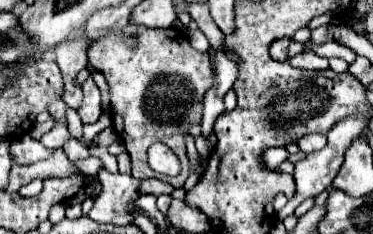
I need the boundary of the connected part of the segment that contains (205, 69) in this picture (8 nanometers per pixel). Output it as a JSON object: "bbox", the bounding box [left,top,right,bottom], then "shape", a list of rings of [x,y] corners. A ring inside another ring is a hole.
{"bbox":[88,25,212,189],"shape":[[[128,25],[122,29],[120,35],[106,35],[102,39],[98,39],[90,49],[88,49],[88,59],[90,65],[98,71],[104,73],[104,77],[110,83],[110,103],[112,103],[112,125],[116,135],[120,137],[120,141],[126,145],[126,151],[132,157],[132,175],[136,179],[148,179],[155,177],[170,183],[174,189],[182,187],[186,177],[188,177],[188,157],[186,157],[186,149],[184,149],[184,135],[188,133],[188,125],[190,123],[200,123],[202,117],[202,99],[204,93],[208,91],[208,85],[212,85],[212,71],[210,71],[210,59],[208,53],[200,53],[196,49],[190,47],[186,33],[178,33],[178,29],[170,27],[170,29],[152,29],[152,27],[144,27],[144,25]],[[126,35],[136,35],[138,37],[138,45],[134,49],[126,47],[122,37]],[[162,141],[166,143],[174,155],[180,159],[182,163],[182,171],[180,175],[175,177],[163,176],[162,174],[152,171],[148,167],[146,161],[146,149],[148,145]]]}

